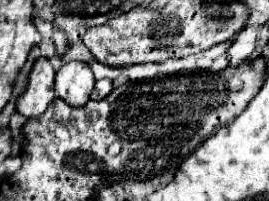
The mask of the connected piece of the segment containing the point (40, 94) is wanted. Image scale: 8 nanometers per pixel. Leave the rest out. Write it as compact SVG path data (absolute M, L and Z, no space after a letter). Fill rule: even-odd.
M41 58L35 62L31 76L29 76L29 86L27 92L17 100L17 112L23 114L25 118L39 118L43 112L49 108L51 100L55 100L55 90L53 82L55 80L55 70L49 60Z

